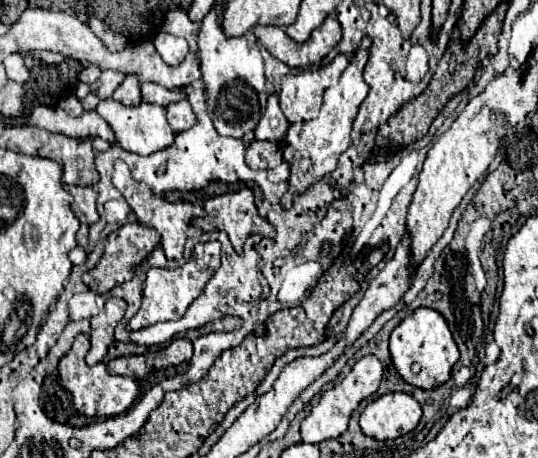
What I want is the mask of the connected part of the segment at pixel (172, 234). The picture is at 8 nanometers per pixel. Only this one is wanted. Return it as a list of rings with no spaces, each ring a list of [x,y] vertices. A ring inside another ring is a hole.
[[[117,160],[115,162],[115,172],[113,172],[113,186],[123,194],[123,198],[129,202],[129,206],[133,208],[133,212],[137,214],[139,222],[145,224],[145,226],[151,226],[155,228],[159,234],[161,234],[161,248],[165,250],[165,256],[167,260],[173,260],[173,262],[181,262],[183,258],[183,246],[185,246],[185,240],[187,240],[187,226],[190,226],[191,220],[204,217],[206,212],[201,205],[195,205],[190,202],[167,202],[163,198],[157,198],[149,186],[145,186],[143,182],[137,182],[133,176],[131,176],[131,170],[125,162]]]

